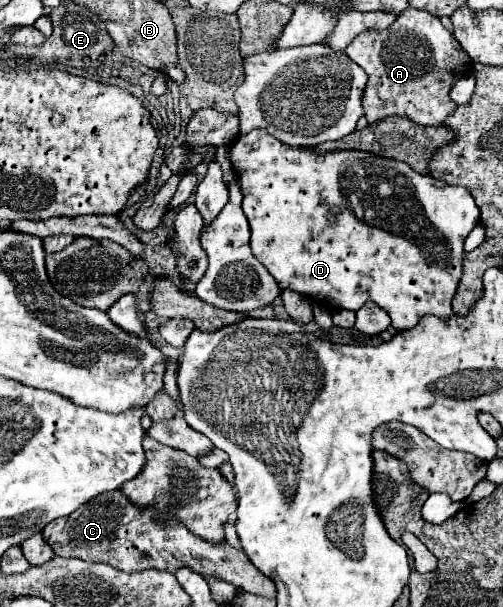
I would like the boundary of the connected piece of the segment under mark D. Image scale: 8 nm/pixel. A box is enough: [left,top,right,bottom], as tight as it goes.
[231,128,479,330]

